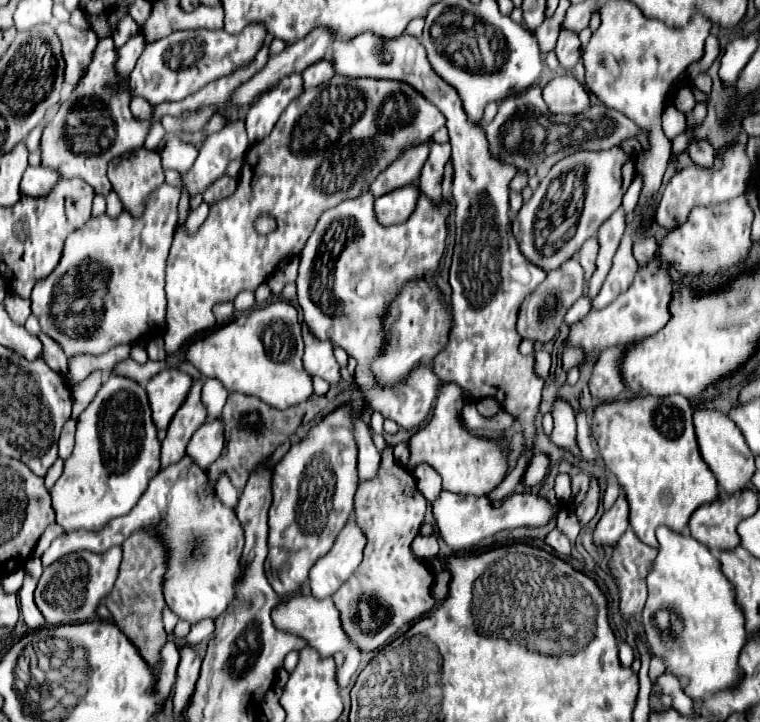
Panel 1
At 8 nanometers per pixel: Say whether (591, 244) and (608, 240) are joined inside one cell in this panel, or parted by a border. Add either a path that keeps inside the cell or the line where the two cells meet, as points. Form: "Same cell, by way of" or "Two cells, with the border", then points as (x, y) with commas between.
Two cells, with the border (588, 289), (590, 288), (590, 281), (592, 281), (593, 274), (596, 270), (596, 259), (599, 251), (599, 243), (595, 237)

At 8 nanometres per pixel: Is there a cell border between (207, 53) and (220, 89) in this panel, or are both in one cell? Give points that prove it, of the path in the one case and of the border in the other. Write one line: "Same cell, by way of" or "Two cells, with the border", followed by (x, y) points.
Two cells, with the border (193, 94), (206, 87), (207, 84), (222, 79), (223, 76), (231, 75), (242, 67)

